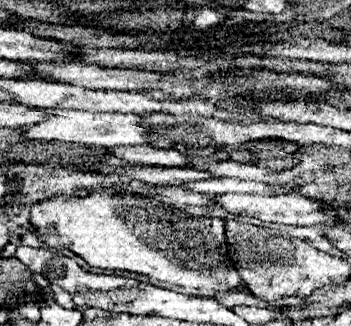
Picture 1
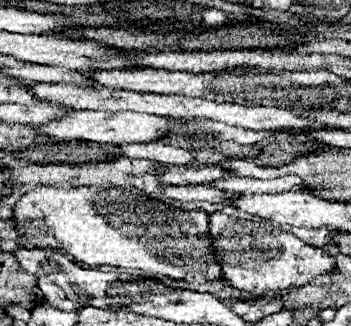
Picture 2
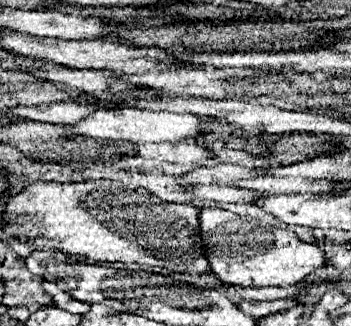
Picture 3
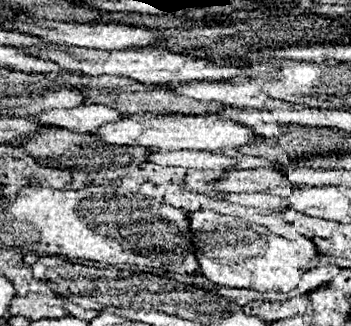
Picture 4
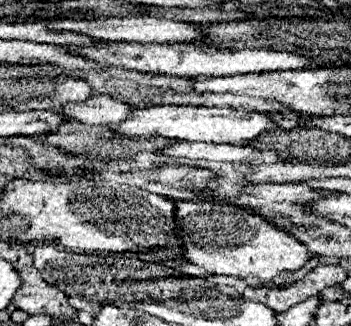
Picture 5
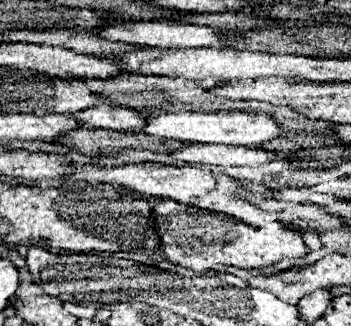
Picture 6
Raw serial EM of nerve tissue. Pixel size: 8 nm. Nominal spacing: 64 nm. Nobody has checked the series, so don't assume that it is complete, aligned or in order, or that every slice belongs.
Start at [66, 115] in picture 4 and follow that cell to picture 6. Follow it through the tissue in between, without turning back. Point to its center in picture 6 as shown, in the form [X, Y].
[105, 116]

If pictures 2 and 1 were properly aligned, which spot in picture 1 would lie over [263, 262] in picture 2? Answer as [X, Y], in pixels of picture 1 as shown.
[271, 264]

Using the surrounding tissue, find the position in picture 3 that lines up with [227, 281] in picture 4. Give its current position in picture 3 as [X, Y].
[225, 274]

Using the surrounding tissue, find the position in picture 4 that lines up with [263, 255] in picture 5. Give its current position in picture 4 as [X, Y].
[265, 262]

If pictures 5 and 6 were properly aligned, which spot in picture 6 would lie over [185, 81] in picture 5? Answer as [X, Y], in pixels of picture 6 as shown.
[177, 86]

